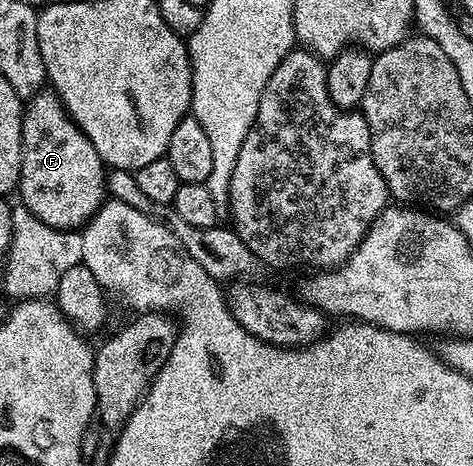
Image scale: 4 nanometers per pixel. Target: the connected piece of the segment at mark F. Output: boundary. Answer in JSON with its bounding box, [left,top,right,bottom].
[19,92,106,231]

